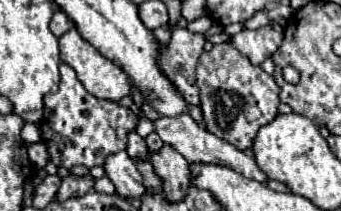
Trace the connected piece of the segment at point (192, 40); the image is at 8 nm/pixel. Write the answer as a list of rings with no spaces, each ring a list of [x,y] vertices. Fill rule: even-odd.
[[[175,28],[169,44],[157,52],[157,68],[171,80],[179,94],[195,106],[199,104],[199,94],[193,82],[193,74],[205,42],[203,34]]]

